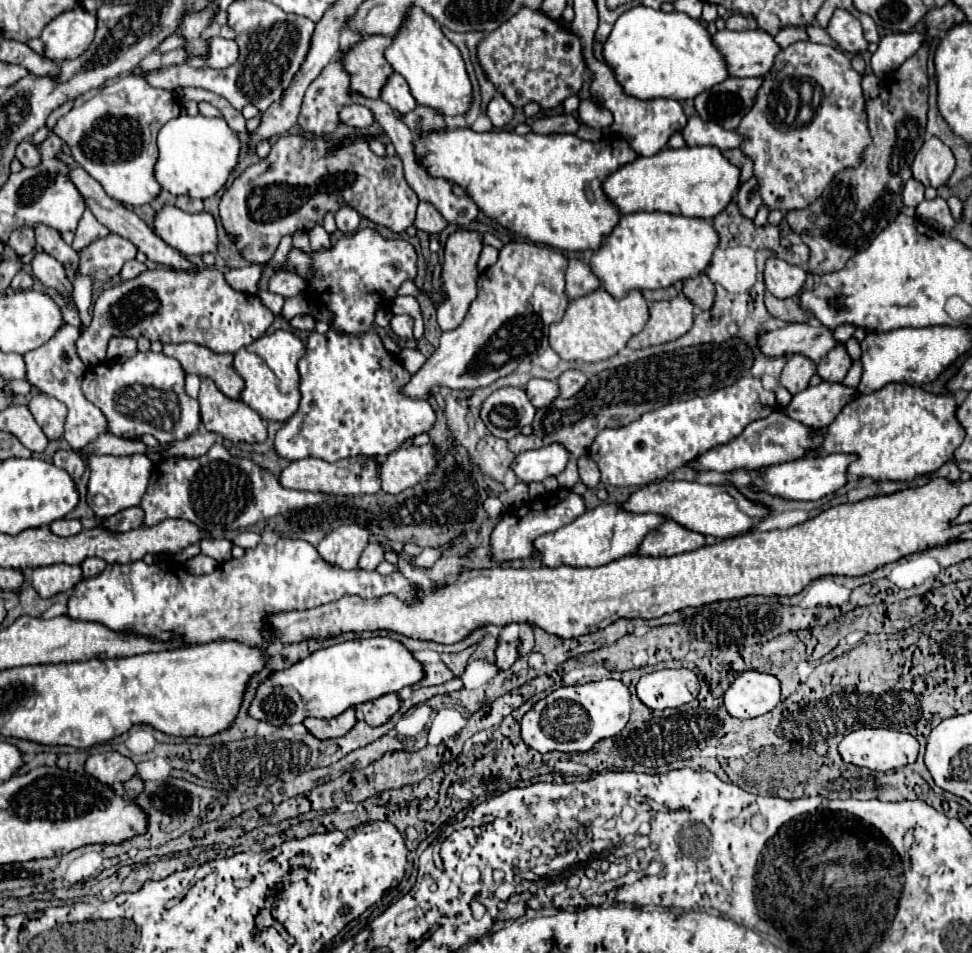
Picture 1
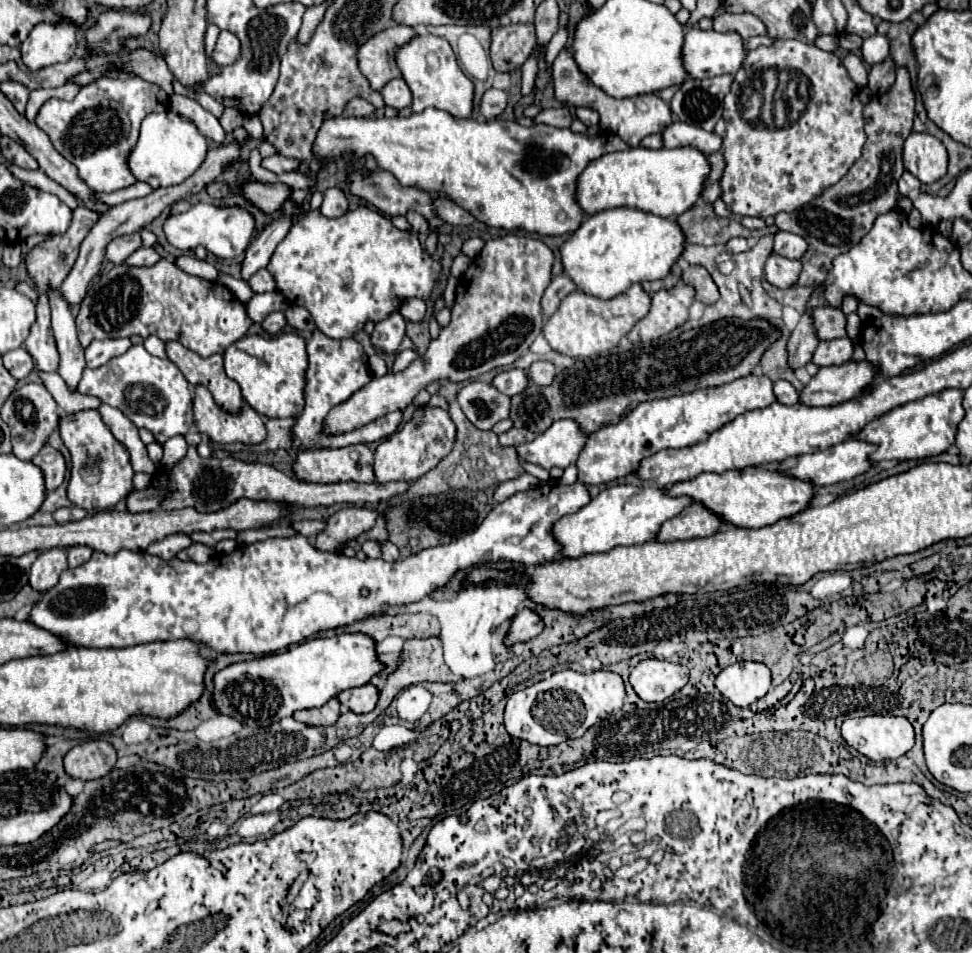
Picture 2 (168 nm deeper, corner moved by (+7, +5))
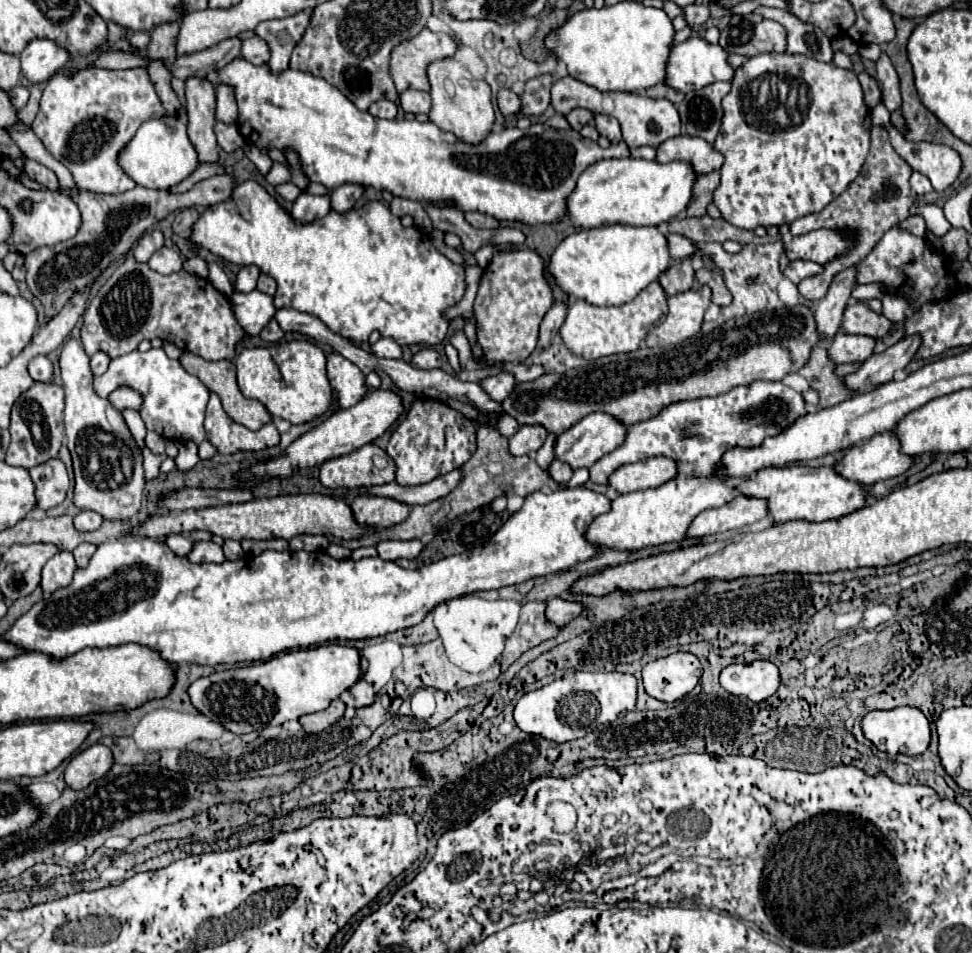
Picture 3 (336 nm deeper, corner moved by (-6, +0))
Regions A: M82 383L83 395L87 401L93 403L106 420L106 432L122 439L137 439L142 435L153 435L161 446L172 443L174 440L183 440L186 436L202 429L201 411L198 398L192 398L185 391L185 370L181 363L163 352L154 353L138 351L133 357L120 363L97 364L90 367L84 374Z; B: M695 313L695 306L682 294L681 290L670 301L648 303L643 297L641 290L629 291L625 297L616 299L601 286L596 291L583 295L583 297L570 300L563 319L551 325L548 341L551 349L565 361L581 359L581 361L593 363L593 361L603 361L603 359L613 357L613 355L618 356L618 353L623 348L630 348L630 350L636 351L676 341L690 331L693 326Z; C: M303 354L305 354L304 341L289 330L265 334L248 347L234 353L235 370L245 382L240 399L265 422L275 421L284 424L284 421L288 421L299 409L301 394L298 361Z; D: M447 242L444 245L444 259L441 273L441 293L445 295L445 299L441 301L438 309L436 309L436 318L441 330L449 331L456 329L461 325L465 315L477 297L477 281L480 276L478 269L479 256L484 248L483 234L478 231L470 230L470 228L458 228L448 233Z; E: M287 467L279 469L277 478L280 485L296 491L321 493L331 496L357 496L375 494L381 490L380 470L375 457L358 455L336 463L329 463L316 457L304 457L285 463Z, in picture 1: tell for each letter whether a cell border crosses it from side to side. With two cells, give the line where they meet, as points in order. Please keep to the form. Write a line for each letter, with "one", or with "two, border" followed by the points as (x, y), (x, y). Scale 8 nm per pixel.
A: one
B: two, border (649, 303), (647, 306), (648, 318), (645, 324), (626, 343), (626, 347)
C: one
D: one
E: one

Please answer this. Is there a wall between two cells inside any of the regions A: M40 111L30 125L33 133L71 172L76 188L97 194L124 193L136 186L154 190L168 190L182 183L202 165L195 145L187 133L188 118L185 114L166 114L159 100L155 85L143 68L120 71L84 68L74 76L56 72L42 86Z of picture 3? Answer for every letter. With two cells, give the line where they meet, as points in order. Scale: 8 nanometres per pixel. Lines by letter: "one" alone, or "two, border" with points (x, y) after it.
A: two, border (165, 113), (158, 118), (148, 119), (118, 156), (122, 170), (137, 185)

